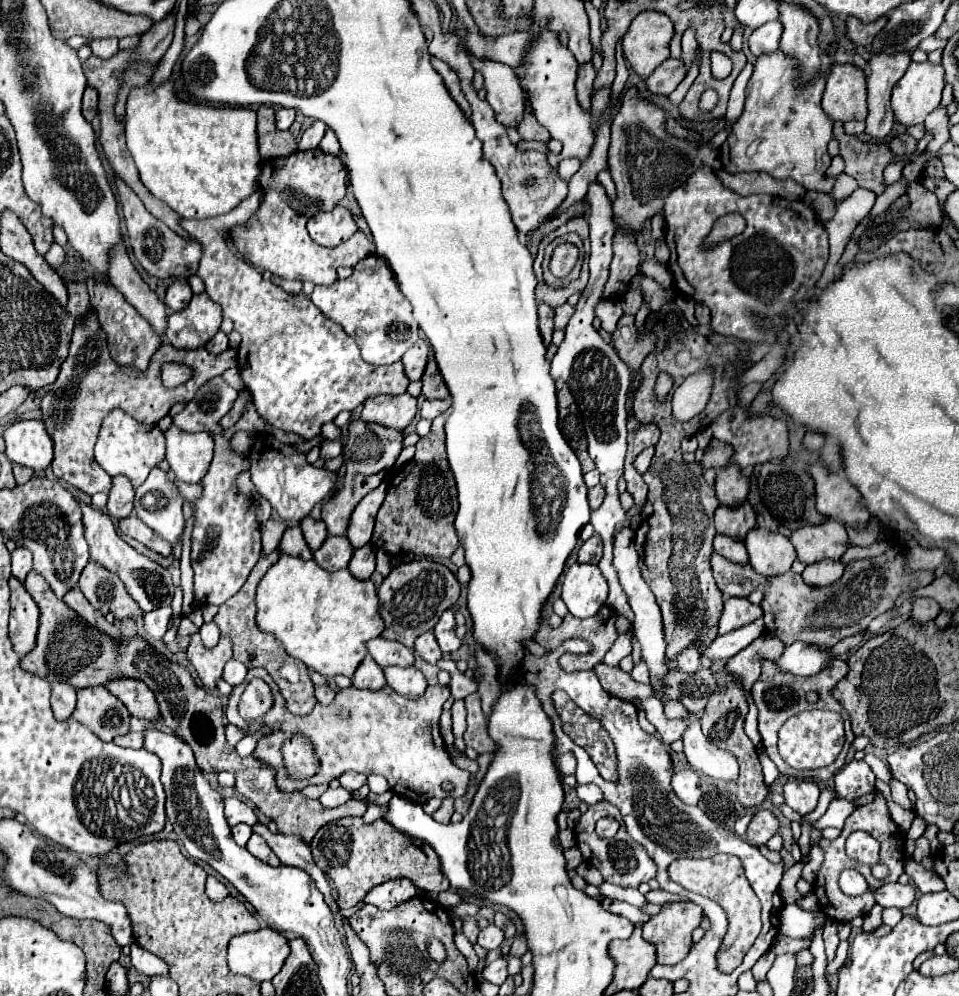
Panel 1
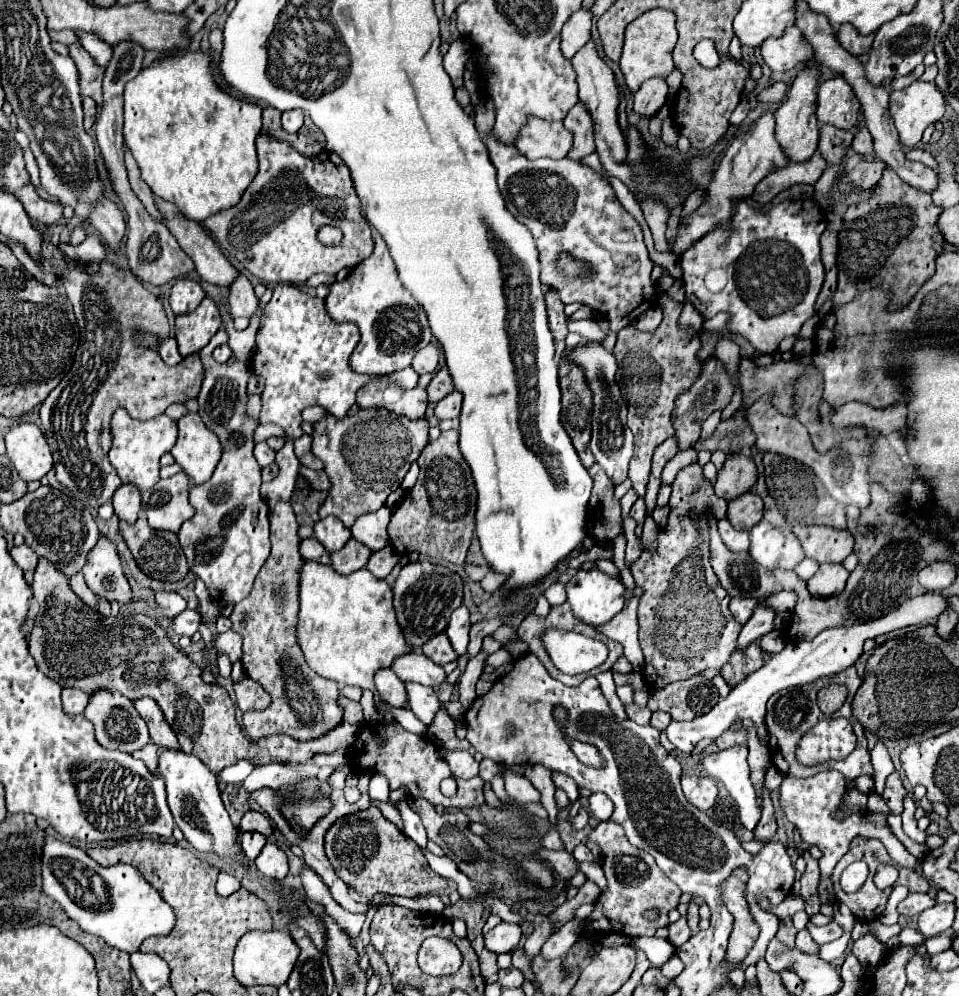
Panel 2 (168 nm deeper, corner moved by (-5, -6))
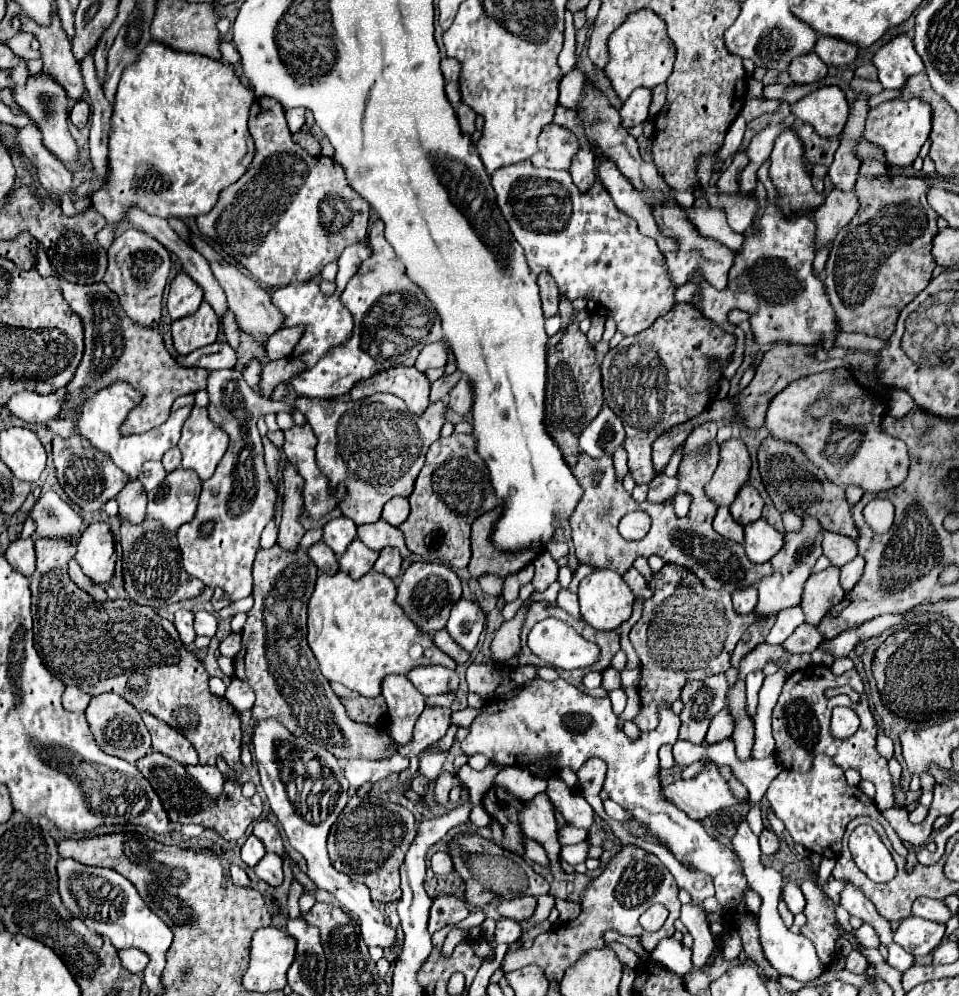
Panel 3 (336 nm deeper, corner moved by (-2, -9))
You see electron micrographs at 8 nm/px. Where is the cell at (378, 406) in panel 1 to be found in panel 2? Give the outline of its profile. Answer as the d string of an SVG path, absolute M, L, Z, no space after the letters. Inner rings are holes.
M376 376L358 390L356 404L360 408L384 406L396 414L404 414L404 416L416 420L416 418L424 416L428 398L426 398L426 390L420 386L412 388L412 390L404 390L402 386L388 380L386 376Z

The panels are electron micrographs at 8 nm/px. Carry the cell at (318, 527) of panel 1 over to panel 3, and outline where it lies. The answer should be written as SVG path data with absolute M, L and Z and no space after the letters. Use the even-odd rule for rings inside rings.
M347 517L333 519L323 527L323 541L335 551L335 555L345 553L347 545L355 539L355 535L357 535L357 525Z

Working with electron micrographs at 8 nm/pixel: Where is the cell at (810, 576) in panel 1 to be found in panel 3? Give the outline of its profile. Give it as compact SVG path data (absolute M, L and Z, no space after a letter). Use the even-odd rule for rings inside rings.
M827 567L825 571L811 575L805 583L803 597L801 597L801 611L805 611L805 623L817 625L821 617L837 603L841 603L845 591L839 583L839 569Z

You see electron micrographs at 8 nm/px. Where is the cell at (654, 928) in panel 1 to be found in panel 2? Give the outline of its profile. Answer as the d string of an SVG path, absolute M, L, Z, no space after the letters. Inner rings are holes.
M672 956L664 966L662 966L662 974L668 978L668 980L674 980L680 972L682 972L684 964L678 960L678 956Z

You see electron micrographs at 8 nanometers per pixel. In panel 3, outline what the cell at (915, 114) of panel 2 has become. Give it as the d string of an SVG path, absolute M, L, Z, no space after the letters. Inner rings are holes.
M891 99L871 109L863 137L887 151L889 165L905 167L915 161L919 149L927 141L931 121L933 121L933 109L929 107L929 103L921 103L921 99L907 99L907 101Z

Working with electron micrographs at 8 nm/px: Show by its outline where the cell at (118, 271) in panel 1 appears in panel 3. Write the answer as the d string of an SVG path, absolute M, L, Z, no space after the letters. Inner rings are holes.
M31 123L25 127L15 127L15 139L19 153L37 169L37 177L41 187L59 199L63 215L77 215L91 205L91 199L81 199L75 195L73 175L71 171L57 161L41 143L41 133Z

